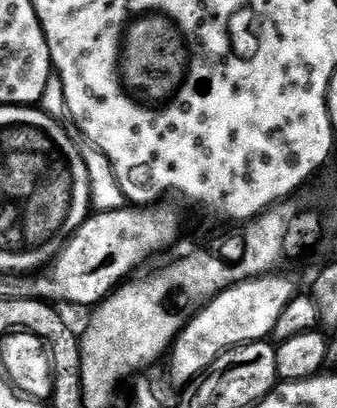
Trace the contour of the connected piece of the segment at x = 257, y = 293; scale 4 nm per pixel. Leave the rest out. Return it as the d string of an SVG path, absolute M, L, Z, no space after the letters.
M264 275L224 289L184 324L169 350L173 384L190 386L198 382L222 353L236 349L238 345L268 340L274 334L281 313L297 295L293 282L275 276Z

